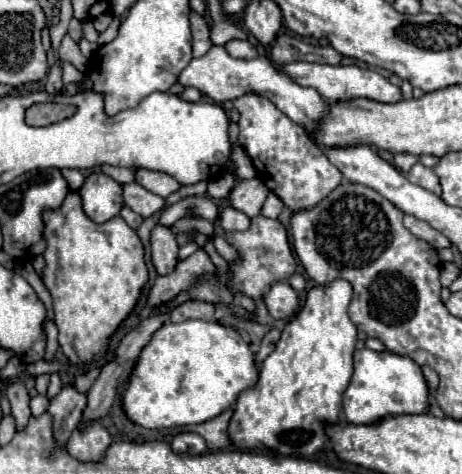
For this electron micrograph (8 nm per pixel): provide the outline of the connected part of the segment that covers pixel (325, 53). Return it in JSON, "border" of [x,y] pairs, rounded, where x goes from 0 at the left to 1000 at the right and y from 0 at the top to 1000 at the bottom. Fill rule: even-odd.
{"border":[[[606,72],[589,97],[584,97],[584,118],[593,135],[615,135],[615,131],[688,131],[688,135],[736,135],[740,114],[727,110],[719,97],[675,97],[649,80]]]}

